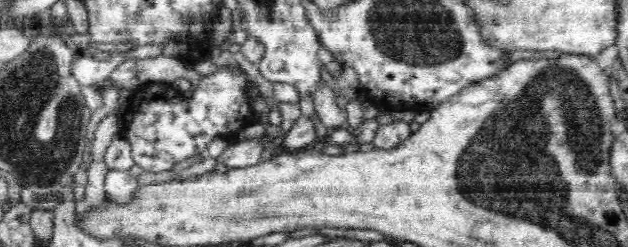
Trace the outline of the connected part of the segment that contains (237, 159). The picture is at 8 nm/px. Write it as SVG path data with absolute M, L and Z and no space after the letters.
M262 134L253 140L231 143L216 160L234 169L258 165L262 162L262 153L266 151L262 139L270 139L270 137Z

